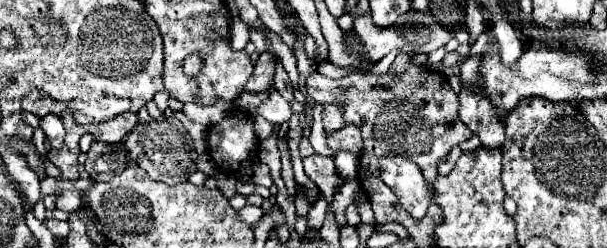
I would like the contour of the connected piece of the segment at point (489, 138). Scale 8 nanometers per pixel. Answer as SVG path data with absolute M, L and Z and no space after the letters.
M483 53L471 55L461 65L461 93L459 93L459 119L481 139L481 147L501 147L505 141L505 127L495 113L493 103L479 93L481 77L479 67Z

